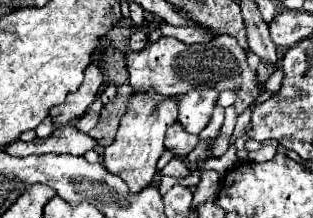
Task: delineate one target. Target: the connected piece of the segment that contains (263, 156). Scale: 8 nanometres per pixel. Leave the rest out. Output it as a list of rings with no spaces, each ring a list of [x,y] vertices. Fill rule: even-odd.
[[[262,146],[258,152],[250,152],[248,158],[254,162],[266,162],[266,160],[272,160],[274,154],[276,154],[274,146]]]

